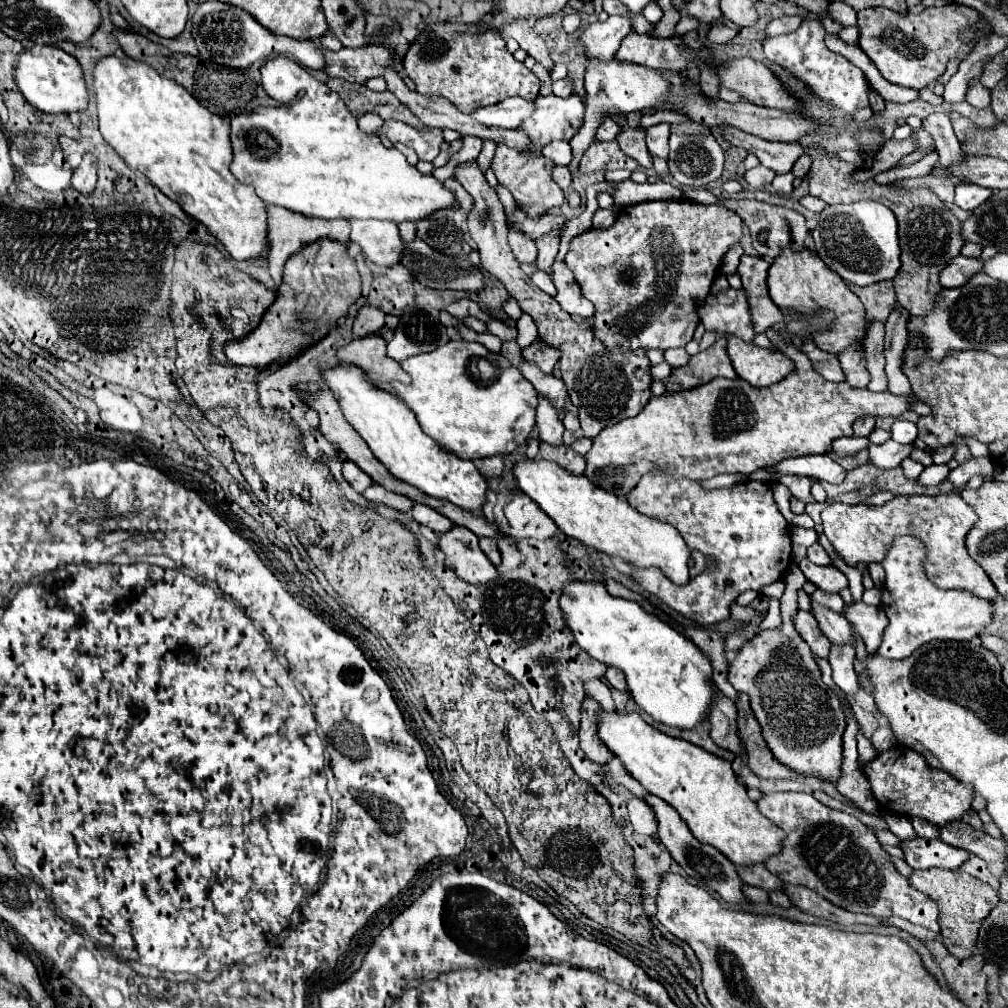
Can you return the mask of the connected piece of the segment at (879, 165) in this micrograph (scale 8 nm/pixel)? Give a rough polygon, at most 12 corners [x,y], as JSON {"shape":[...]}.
{"shape":[[911,136],[885,142],[870,171],[858,171],[854,181],[867,181],[897,166],[917,149]]}

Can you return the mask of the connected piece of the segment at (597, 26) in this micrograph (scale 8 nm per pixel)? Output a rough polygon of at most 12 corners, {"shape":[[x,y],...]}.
{"shape":[[630,15],[584,27],[578,37],[588,59],[608,61],[632,31]]}

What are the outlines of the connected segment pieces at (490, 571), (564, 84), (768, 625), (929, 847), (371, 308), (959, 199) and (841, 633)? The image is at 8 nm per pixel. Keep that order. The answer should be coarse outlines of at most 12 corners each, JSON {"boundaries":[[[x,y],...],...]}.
{"boundaries":[[[466,527],[440,535],[440,551],[468,583],[490,583],[498,569]],[[572,79],[554,81],[552,91],[558,97],[572,93]],[[769,598],[769,609],[758,631],[778,629],[782,624],[780,600]],[[942,839],[902,841],[914,869],[958,869],[966,849]],[[364,305],[354,335],[364,337],[384,327],[384,311]],[[972,183],[956,185],[954,203],[976,209],[992,189]],[[810,599],[812,615],[832,643],[854,641],[842,613]]]}

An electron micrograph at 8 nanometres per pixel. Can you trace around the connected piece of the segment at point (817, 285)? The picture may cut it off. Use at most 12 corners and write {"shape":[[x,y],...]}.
{"shape":[[812,249],[768,269],[780,309],[830,309],[816,345],[838,355],[864,337],[864,305]]}

